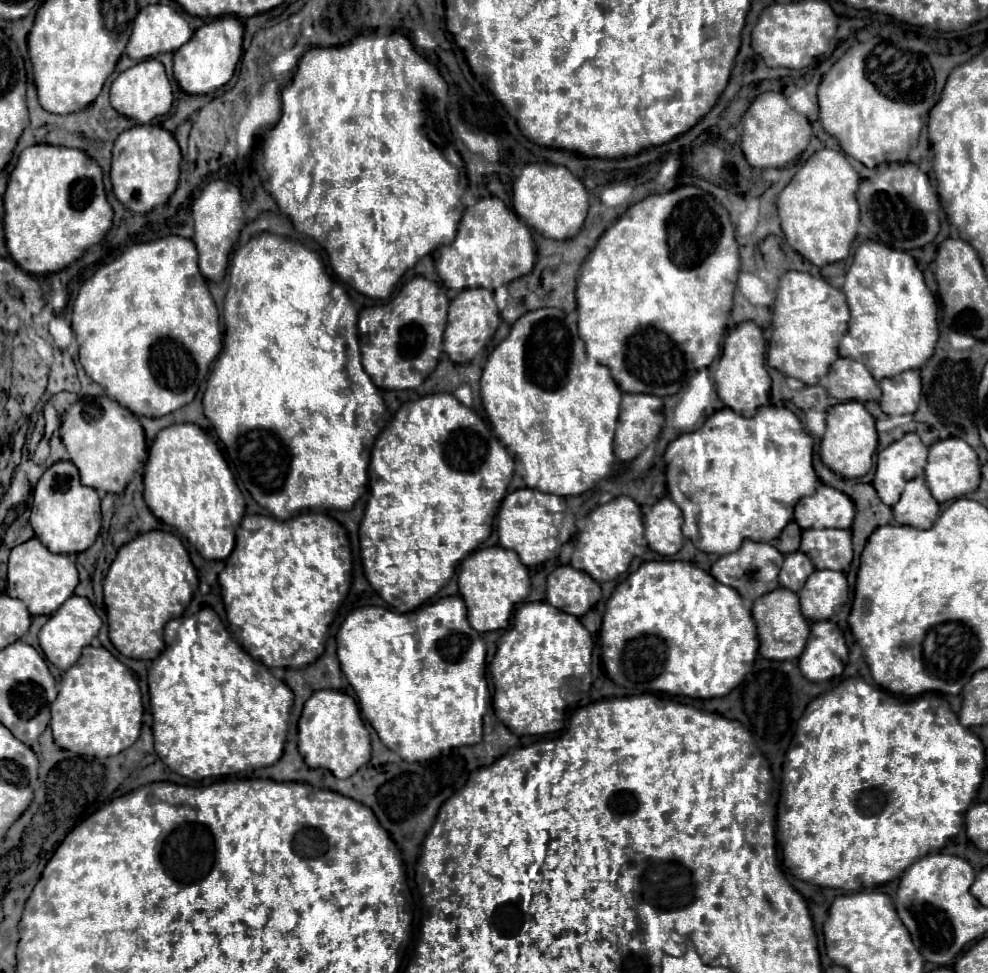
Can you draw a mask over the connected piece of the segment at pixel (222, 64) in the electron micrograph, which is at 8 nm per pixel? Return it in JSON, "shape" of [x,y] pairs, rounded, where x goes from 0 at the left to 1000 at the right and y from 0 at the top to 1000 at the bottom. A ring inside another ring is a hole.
{"shape":[[[239,17],[217,20],[196,32],[190,46],[184,46],[176,54],[176,81],[192,98],[217,96],[229,87],[239,71],[239,65],[245,59],[245,34],[247,28]]]}

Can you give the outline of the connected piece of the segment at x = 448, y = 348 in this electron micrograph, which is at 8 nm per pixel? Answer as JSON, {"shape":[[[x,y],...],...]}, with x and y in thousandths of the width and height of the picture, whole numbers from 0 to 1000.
{"shape":[[[514,293],[500,299],[492,296],[470,297],[464,301],[453,318],[453,334],[449,340],[449,361],[460,373],[474,373],[480,365],[494,355],[507,331],[506,318],[512,317],[516,307]]]}

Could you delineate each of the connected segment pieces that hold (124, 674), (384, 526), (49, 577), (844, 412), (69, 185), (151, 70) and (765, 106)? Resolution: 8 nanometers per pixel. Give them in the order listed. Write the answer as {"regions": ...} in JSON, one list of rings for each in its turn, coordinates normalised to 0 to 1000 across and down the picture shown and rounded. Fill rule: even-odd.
{"regions":[[[[85,665],[83,675],[61,700],[61,712],[53,723],[53,753],[57,766],[89,778],[111,778],[130,770],[142,755],[144,714],[134,690],[105,665]]],[[[439,404],[425,408],[421,412],[409,414],[403,424],[399,427],[397,435],[383,447],[379,459],[377,459],[377,474],[372,480],[372,492],[374,492],[374,517],[368,525],[366,538],[364,538],[364,564],[366,564],[366,579],[368,579],[368,591],[379,603],[379,607],[397,622],[403,630],[415,630],[423,626],[429,618],[433,618],[437,612],[441,612],[460,591],[462,581],[480,564],[486,562],[488,556],[492,556],[498,548],[498,538],[504,527],[504,521],[512,509],[514,496],[520,486],[520,472],[512,464],[510,457],[506,457],[498,447],[494,437],[474,418],[470,418],[457,404]]],[[[36,552],[10,566],[6,609],[24,618],[28,622],[30,632],[53,632],[69,614],[73,614],[77,601],[79,587],[77,581],[69,575],[69,570],[51,568]]],[[[870,412],[848,414],[836,422],[836,445],[832,449],[828,468],[832,476],[846,488],[858,492],[877,488],[883,480],[883,470],[887,466],[887,459],[889,459],[889,449],[887,449],[885,429],[877,422],[877,418]]],[[[32,149],[18,159],[18,168],[9,179],[4,198],[4,237],[6,254],[12,266],[32,283],[57,281],[81,266],[89,254],[101,250],[107,237],[113,233],[113,213],[107,207],[103,190],[103,174],[81,153],[57,151],[57,149]]],[[[148,61],[148,63],[142,63],[140,67],[123,73],[113,89],[111,89],[111,106],[113,110],[126,118],[126,120],[132,120],[132,122],[138,122],[140,126],[150,126],[154,124],[156,120],[160,118],[168,118],[174,110],[174,89],[172,89],[172,83],[168,79],[168,73],[166,73],[166,67],[158,61]]],[[[783,94],[771,96],[761,104],[761,108],[751,120],[751,131],[751,155],[755,159],[755,165],[767,174],[802,172],[810,157],[818,151],[822,137],[820,124],[808,114],[804,114],[791,96]]]]}

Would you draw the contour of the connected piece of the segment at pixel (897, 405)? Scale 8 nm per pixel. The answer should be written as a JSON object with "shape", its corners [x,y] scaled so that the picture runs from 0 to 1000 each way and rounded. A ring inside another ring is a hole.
{"shape":[[[915,381],[907,387],[891,392],[893,408],[891,418],[899,427],[917,427],[929,420],[931,412],[931,385],[929,381]]]}

